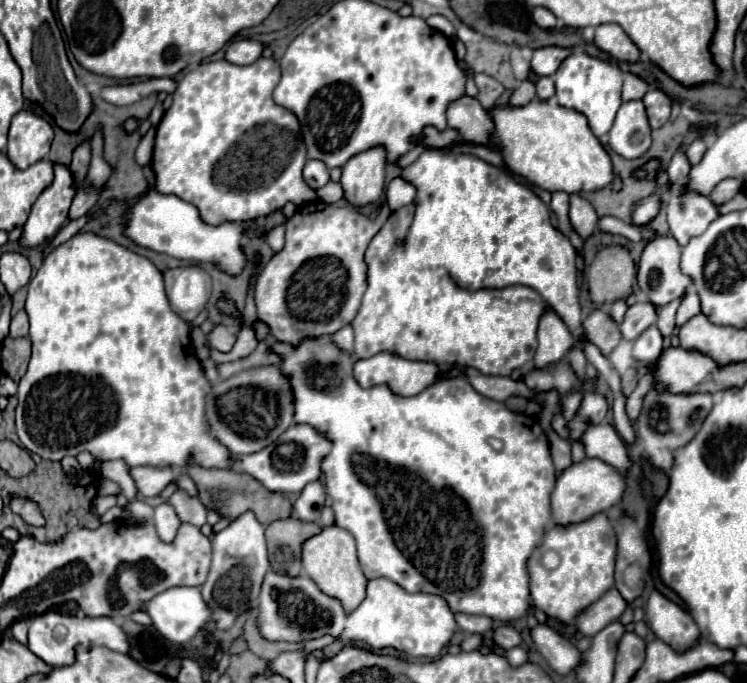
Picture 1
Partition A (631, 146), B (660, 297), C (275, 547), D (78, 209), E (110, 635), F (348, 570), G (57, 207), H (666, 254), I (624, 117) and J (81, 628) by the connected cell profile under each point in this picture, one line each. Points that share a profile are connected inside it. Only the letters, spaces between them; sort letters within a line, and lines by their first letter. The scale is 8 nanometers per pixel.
A I
B H
C
D
E J
F
G

